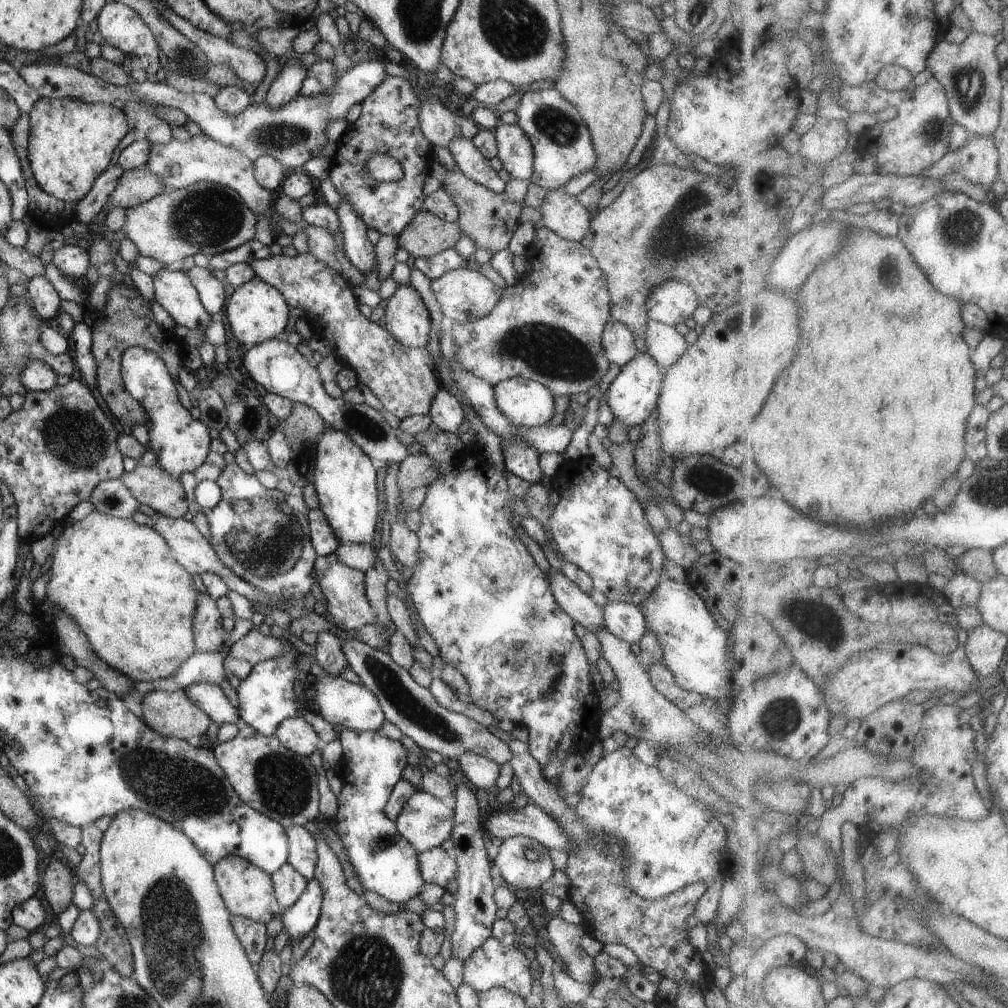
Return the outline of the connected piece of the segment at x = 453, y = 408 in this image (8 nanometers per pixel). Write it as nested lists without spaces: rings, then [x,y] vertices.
[[[443,385],[437,392],[437,395],[433,398],[428,415],[440,431],[447,433],[457,433],[458,426],[465,420],[465,415],[458,398],[452,395],[448,388]]]

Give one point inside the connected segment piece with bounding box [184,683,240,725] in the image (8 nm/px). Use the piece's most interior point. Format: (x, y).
(209, 698)

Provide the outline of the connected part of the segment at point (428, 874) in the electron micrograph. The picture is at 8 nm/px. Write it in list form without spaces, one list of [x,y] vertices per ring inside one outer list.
[[[436,847],[418,853],[417,857],[424,882],[436,883],[445,888],[448,880],[455,879],[457,864],[452,852]]]

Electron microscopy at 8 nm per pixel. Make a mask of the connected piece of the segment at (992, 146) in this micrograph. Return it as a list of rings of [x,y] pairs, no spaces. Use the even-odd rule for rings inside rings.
[[[971,135],[964,146],[948,153],[924,175],[943,178],[953,172],[960,172],[973,183],[984,185],[991,191],[994,182],[1001,176],[1000,161],[1001,154],[995,137]]]

